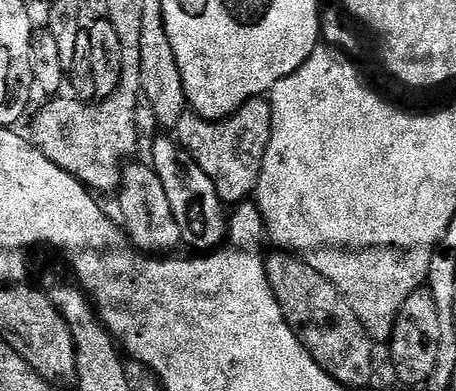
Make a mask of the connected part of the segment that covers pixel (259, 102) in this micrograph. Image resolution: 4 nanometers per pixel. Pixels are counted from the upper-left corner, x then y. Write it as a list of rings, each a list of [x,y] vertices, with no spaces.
[[[266,98],[249,100],[243,108],[238,108],[225,120],[205,120],[197,112],[188,110],[180,118],[176,129],[176,139],[192,158],[212,178],[216,194],[222,203],[237,206],[249,201],[257,193],[260,174],[264,166],[264,154],[272,138],[272,110]]]

